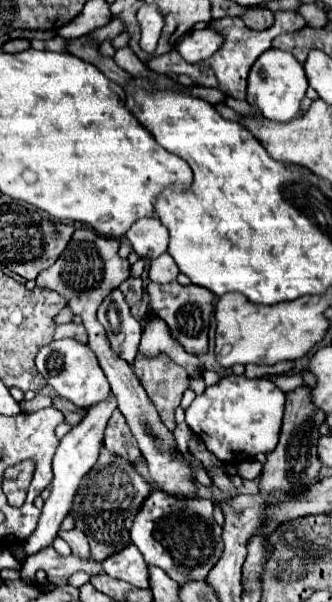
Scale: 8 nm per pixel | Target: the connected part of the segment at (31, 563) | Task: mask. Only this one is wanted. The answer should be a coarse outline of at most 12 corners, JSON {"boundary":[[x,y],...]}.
{"boundary":[[55,548],[29,556],[21,580],[35,584],[35,572],[45,570],[55,586],[75,572],[105,574],[95,560],[59,556]]}

